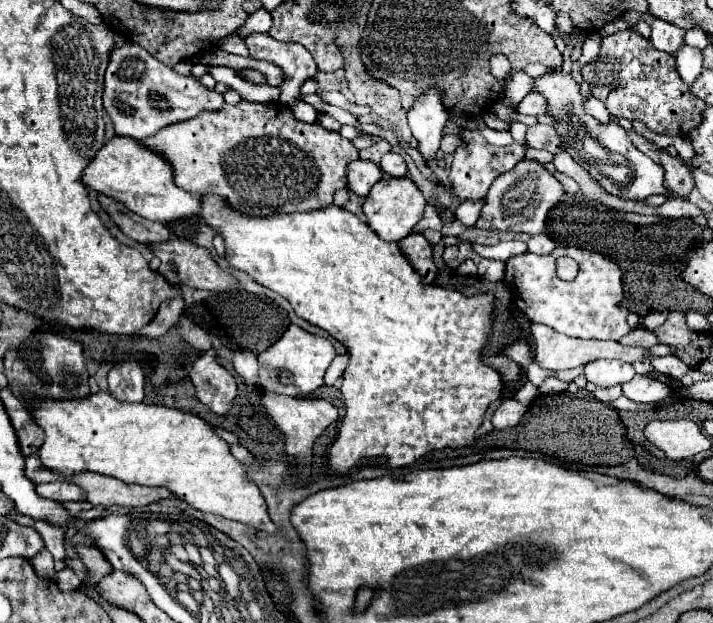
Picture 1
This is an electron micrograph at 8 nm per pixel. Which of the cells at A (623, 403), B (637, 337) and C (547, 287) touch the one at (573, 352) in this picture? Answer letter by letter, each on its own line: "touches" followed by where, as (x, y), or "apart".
A: apart
B: touches (631, 346)
C: touches (573, 336)

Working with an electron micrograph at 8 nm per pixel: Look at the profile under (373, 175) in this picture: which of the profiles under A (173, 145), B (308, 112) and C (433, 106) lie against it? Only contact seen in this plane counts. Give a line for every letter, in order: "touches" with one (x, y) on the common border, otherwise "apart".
A: touches (346, 171)
B: apart
C: apart

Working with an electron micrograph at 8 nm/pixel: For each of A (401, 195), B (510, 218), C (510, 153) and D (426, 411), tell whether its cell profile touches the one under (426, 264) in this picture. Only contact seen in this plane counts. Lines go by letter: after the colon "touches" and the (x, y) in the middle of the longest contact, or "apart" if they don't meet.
A: touches (404, 237)
B: apart
C: apart
D: touches (411, 266)

